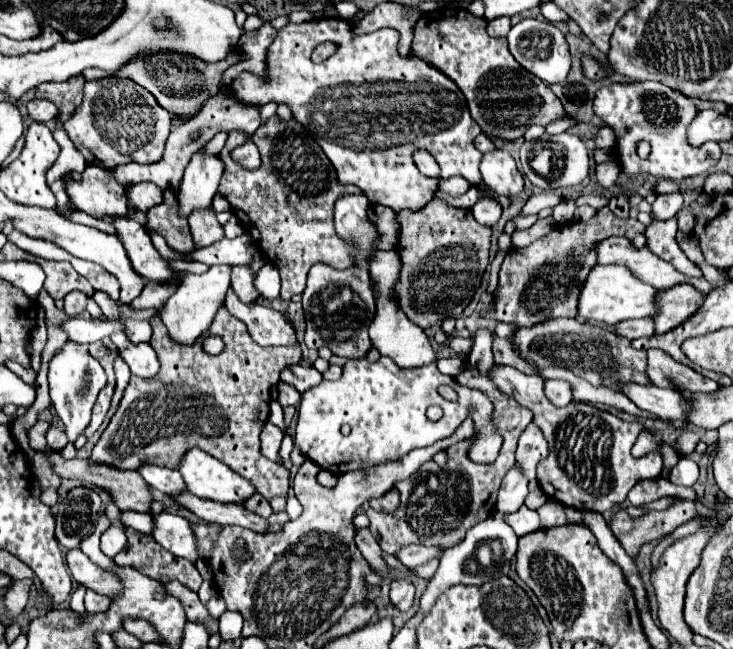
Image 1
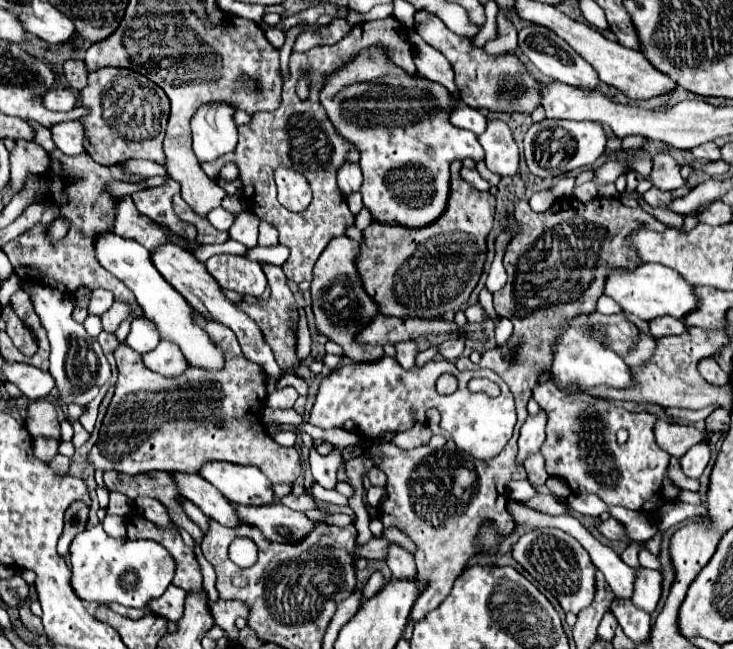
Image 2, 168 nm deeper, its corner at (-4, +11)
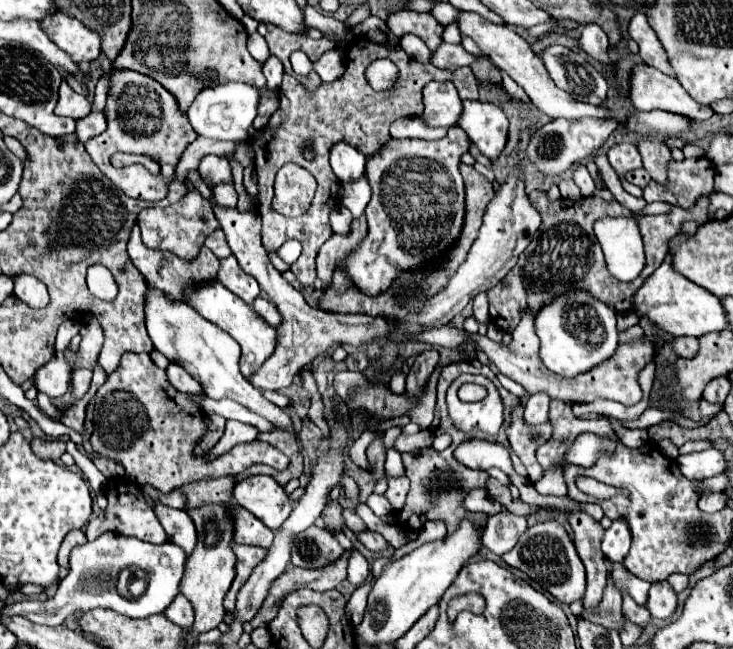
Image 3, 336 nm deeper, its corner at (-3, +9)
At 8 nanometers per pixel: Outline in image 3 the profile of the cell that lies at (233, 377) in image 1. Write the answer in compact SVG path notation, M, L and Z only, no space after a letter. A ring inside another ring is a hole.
M125 354L121 366L109 374L93 400L95 430L91 434L91 446L97 454L121 464L131 482L153 484L163 494L189 482L241 474L251 464L269 464L277 470L289 466L285 454L267 442L257 440L237 444L213 460L209 460L209 450L197 458L193 446L197 446L201 434L205 434L207 414L199 406L205 398L205 392L179 396L149 354Z

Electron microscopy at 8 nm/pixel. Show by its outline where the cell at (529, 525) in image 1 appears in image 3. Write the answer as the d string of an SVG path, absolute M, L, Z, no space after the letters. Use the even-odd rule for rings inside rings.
M611 562L611 580L617 586L617 590L629 594L637 604L645 606L647 602L647 592L649 592L649 582L635 578L635 574L631 574L623 564Z

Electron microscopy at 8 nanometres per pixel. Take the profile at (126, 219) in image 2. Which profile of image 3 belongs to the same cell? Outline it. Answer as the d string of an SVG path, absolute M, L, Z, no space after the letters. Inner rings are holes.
M135 224L131 230L131 238L127 242L127 252L131 256L131 262L135 264L135 268L151 282L155 284L159 290L163 290L167 296L175 298L175 300L183 300L181 296L181 288L185 284L193 284L193 282L205 282L205 280L215 280L217 278L217 270L219 270L219 258L207 248L203 246L201 252L197 254L197 258L193 258L191 262L185 262L183 258L177 258L177 254L169 254L163 250L153 250L149 246L145 246L141 242L141 232L139 226Z

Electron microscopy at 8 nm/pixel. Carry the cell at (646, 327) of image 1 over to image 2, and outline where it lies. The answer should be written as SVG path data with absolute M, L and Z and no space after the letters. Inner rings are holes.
M662 316L662 318L650 322L650 330L652 330L654 338L664 338L664 336L678 336L678 334L682 334L686 330L686 326L684 326L682 320L674 320L670 316Z

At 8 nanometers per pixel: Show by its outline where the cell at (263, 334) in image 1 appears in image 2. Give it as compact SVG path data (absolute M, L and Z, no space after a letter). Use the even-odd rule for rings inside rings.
M218 254L212 256L206 262L206 266L212 272L212 276L220 282L220 286L226 290L236 290L238 293L244 292L257 297L267 286L262 264L242 256Z

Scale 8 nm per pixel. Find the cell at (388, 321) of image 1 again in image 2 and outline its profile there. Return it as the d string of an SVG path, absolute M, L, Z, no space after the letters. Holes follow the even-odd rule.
M402 342L396 344L396 360L404 370L410 370L414 366L414 358L418 354L416 342Z

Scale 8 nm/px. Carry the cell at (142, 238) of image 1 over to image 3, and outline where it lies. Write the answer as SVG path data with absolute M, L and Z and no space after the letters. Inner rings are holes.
M217 280L209 282L195 282L191 286L183 288L183 298L189 306L193 306L199 314L203 314L209 322L223 328L239 346L241 346L241 374L245 378L251 378L257 368L273 354L275 348L275 328L269 326L249 304L245 304L241 298L237 298L233 292L229 292L225 286L221 286Z

